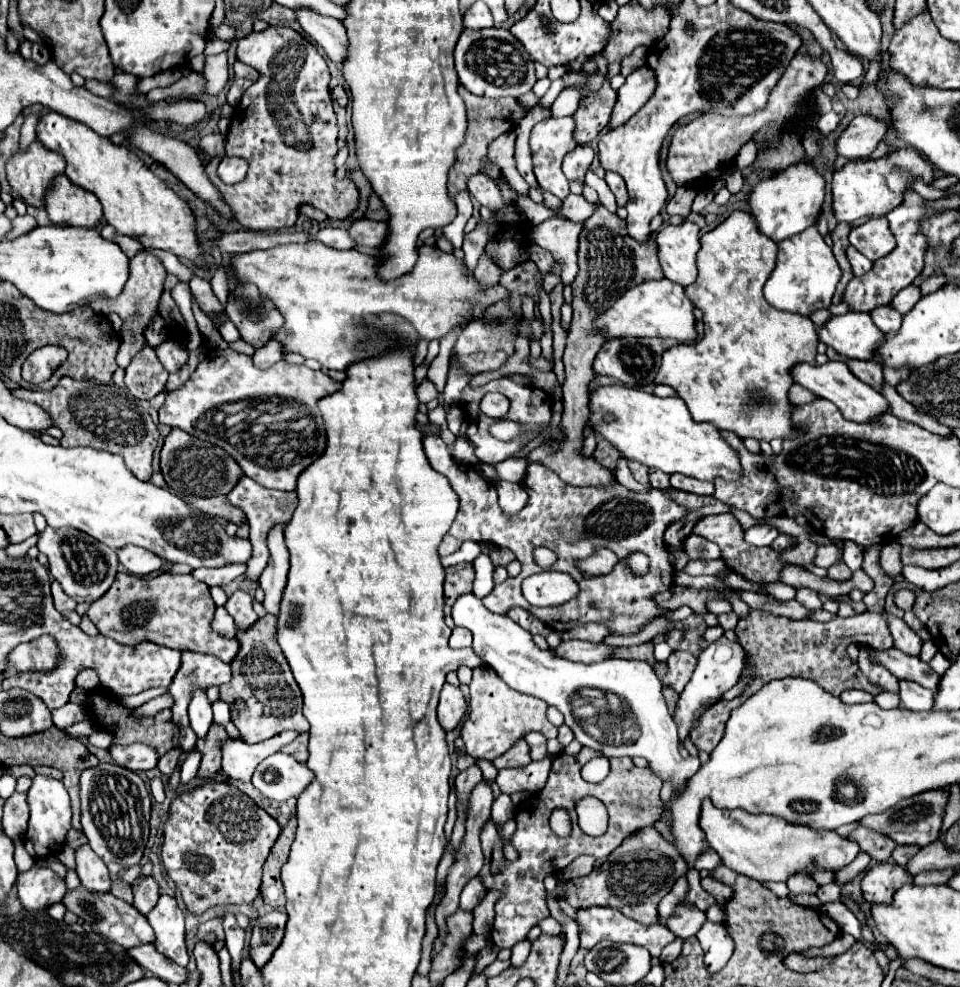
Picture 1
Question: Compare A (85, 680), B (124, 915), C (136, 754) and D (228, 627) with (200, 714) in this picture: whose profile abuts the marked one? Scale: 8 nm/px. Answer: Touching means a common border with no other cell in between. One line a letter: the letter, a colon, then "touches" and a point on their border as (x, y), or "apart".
A: apart
B: apart
C: apart
D: apart

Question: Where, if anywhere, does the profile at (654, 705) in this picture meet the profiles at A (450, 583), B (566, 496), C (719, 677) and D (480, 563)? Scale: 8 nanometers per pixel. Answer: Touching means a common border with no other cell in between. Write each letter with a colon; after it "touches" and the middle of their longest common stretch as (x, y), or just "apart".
A: touches (459, 596)
B: touches (490, 610)
C: touches (676, 725)
D: touches (476, 596)

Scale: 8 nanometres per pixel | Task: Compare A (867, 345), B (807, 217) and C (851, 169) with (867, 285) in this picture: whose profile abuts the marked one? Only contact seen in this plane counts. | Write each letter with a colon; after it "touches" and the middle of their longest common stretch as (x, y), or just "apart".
A: touches (860, 311)
B: apart
C: touches (901, 202)

